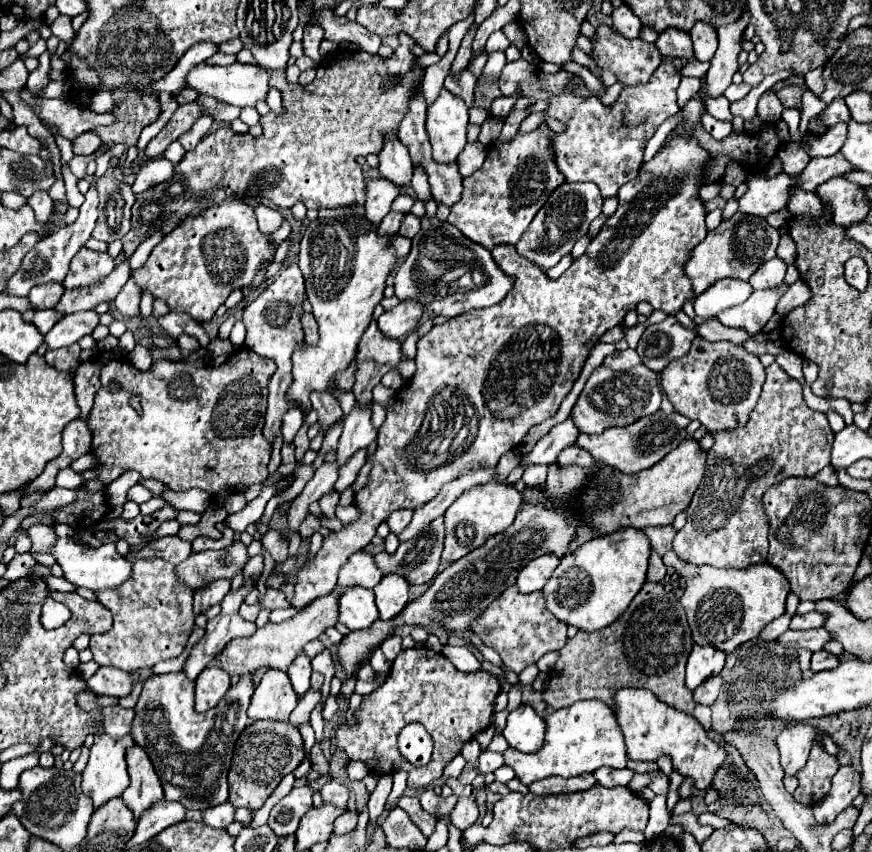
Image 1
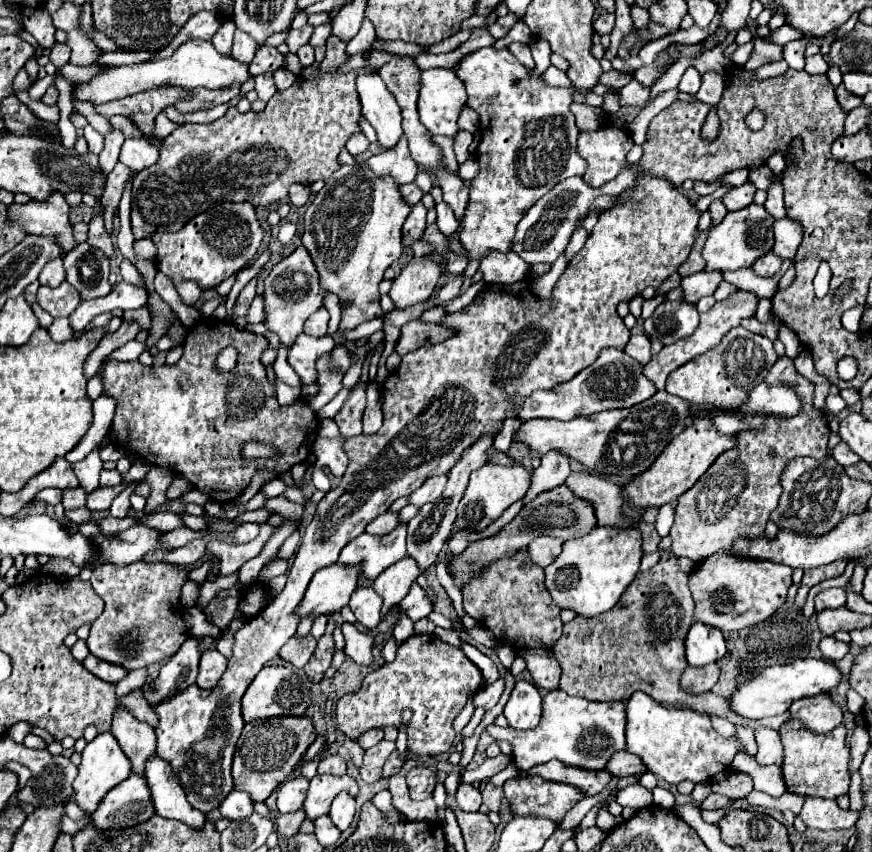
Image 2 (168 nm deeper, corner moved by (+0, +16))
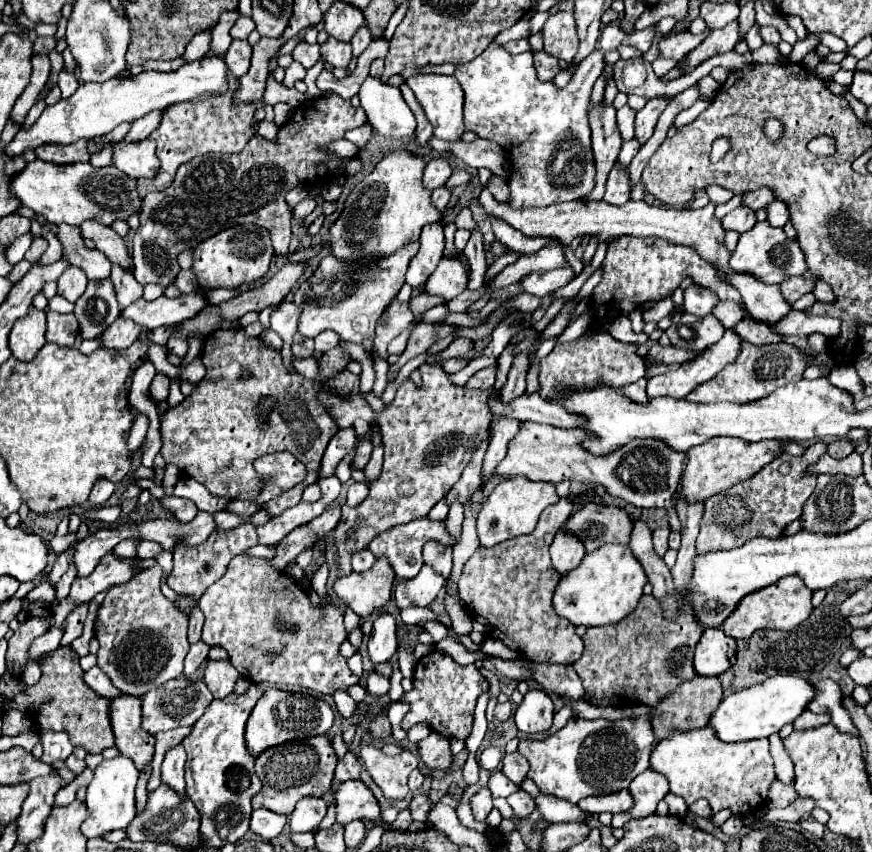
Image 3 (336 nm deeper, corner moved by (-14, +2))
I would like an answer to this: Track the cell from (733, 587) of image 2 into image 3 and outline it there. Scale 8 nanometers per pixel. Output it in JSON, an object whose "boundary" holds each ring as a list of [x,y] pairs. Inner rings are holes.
{"boundary":[[[795,576],[781,578],[779,582],[765,586],[761,590],[755,590],[753,594],[747,594],[745,598],[741,598],[735,610],[731,612],[731,616],[725,618],[725,622],[721,624],[721,630],[735,640],[751,638],[751,634],[757,630],[793,630],[795,626],[799,626],[809,618],[813,610],[811,596],[813,592],[807,590],[801,578],[795,578]]]}

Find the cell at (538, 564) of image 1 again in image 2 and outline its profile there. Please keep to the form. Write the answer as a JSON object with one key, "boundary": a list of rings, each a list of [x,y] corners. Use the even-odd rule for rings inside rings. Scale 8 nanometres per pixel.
{"boundary":[[[541,536],[529,544],[529,556],[541,568],[547,568],[561,554],[561,546],[563,540],[557,540],[553,536]]]}

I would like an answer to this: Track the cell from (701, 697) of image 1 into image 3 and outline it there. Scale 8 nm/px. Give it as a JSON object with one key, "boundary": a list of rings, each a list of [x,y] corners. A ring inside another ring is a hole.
{"boundary":[[[695,676],[691,682],[685,682],[667,698],[667,702],[661,702],[653,708],[653,732],[655,738],[665,738],[667,730],[691,730],[691,728],[703,728],[709,724],[711,714],[717,710],[719,702],[723,700],[723,686],[719,678],[707,678],[707,676]]]}

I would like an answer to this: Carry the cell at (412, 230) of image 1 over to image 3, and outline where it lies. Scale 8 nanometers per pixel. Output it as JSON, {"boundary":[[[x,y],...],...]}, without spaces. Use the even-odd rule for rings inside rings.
{"boundary":[[[437,222],[423,226],[419,244],[421,244],[419,252],[415,254],[415,258],[411,258],[407,270],[407,284],[413,288],[423,286],[423,282],[427,282],[427,278],[433,274],[439,260],[443,258],[443,250],[445,250],[443,224]]]}

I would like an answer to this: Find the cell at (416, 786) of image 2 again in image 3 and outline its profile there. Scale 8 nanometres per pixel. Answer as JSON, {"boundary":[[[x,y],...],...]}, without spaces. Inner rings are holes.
{"boundary":[[[415,794],[413,796],[413,800],[411,800],[411,812],[413,812],[415,820],[425,822],[427,816],[429,816],[429,812],[431,812],[431,808],[433,808],[433,802],[431,802],[431,798],[427,794]]]}

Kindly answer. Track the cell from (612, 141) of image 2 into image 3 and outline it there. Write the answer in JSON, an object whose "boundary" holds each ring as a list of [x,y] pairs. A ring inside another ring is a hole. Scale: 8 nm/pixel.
{"boundary":[[[615,162],[607,176],[607,186],[605,186],[605,196],[603,200],[613,206],[623,206],[629,200],[631,188],[629,188],[629,168],[621,166]]]}

